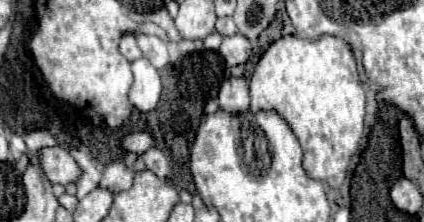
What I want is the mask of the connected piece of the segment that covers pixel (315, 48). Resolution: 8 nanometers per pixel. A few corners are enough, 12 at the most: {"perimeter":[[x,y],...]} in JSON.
{"perimeter":[[282,35],[250,79],[306,173],[342,185],[366,95],[352,47]]}

